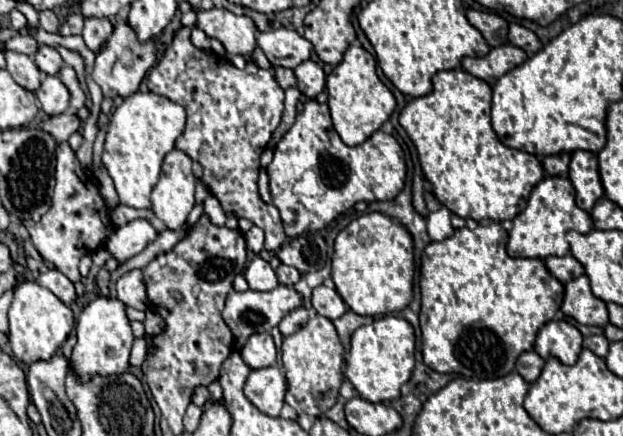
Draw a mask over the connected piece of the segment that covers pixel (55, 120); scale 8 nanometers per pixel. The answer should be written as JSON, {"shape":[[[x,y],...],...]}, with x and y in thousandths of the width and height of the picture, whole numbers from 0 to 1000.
{"shape":[[[95,261],[95,266],[82,266],[75,280],[66,280],[66,294],[75,298],[91,330],[104,326],[117,303],[124,303],[130,289],[130,275],[124,261]]]}

